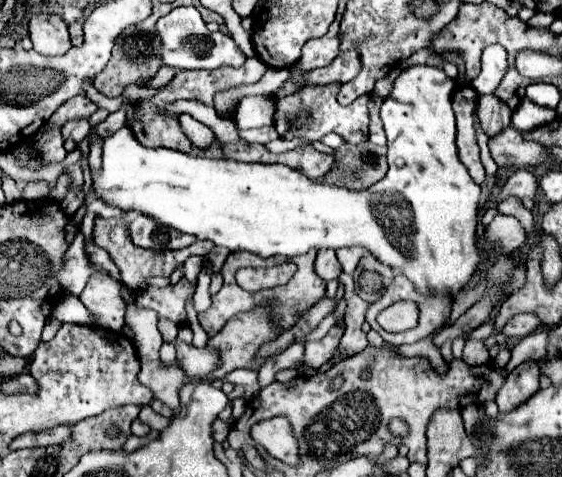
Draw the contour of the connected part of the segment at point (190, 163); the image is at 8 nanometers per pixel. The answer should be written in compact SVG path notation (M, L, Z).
M413 65L395 79L393 91L379 111L387 133L389 171L379 183L367 187L367 191L345 191L345 187L317 183L307 179L303 171L287 165L207 159L163 147L147 149L135 139L129 127L119 129L103 141L103 167L99 173L93 173L93 187L107 205L123 211L141 211L163 225L191 233L197 239L209 239L231 251L249 251L259 257L295 257L309 249L363 247L383 265L399 269L421 295L427 295L429 287L429 295L447 295L453 299L469 285L481 263L477 247L479 185L467 175L467 169L463 169L457 157L455 115L451 109L453 87L455 81L441 67L431 65Z

